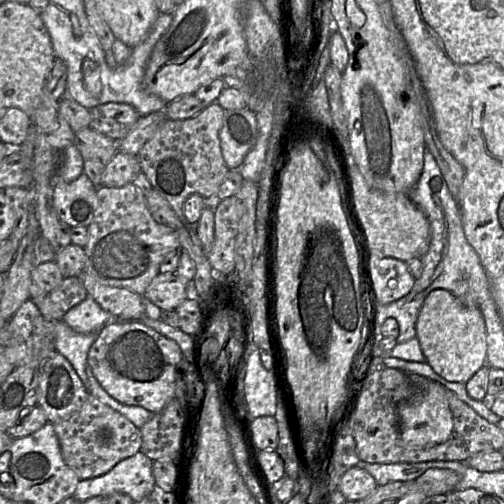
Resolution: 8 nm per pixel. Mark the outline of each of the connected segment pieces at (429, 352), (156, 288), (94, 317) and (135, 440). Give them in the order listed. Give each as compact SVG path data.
M436 289L426 297L416 322L416 338L426 362L435 373L449 382L466 383L480 368L487 365L486 327L480 310L462 302L447 290Z
M158 273L142 296L162 311L174 311L186 299L188 282L174 273Z
M91 296L72 307L63 316L62 321L78 333L95 332L102 327L112 315L104 310Z
M89 393L78 410L53 426L62 457L79 479L106 474L117 463L140 451L142 444L140 428Z

